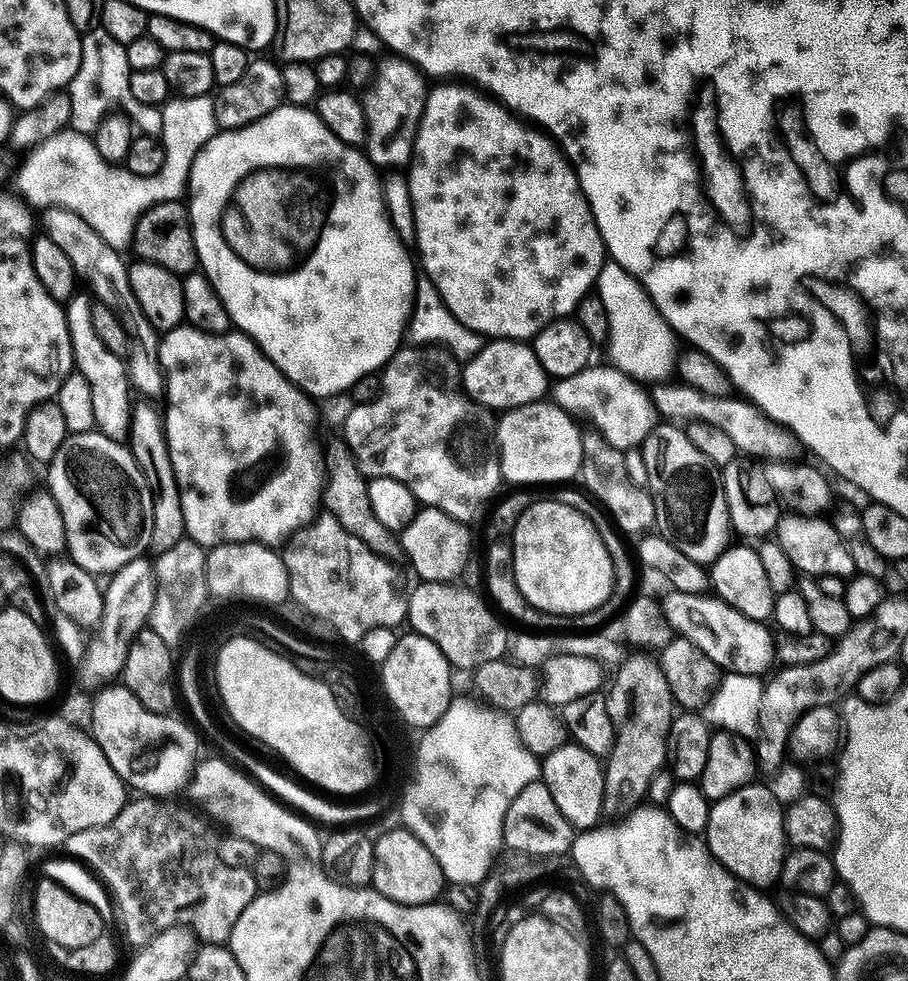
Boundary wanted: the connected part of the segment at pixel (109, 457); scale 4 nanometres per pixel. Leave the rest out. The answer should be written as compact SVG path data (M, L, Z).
M69 438L64 441L64 447L58 450L58 454L54 454L54 458L47 461L48 468L48 492L52 495L55 511L60 512L62 518L62 526L65 527L65 542L67 555L74 562L78 562L78 566L82 566L82 570L93 574L111 574L117 572L122 566L126 566L126 562L131 560L139 560L148 552L148 543L150 542L150 526L154 526L154 510L152 509L152 495L150 494L150 486L146 486L146 478L142 474L142 470L138 470L138 462L134 462L132 457L132 449L125 446L121 441L109 440L107 438L95 438L96 440L88 440L92 438Z

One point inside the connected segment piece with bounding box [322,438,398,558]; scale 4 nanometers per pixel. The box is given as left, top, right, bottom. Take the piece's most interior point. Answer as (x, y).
(345, 497)

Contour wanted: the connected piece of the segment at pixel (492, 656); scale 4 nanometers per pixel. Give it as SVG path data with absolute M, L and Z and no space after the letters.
M426 580L417 585L417 588L406 596L407 627L422 634L422 638L430 638L430 642L434 642L438 650L442 650L453 669L475 670L486 662L501 659L509 651L510 635L508 636L507 630L504 629L505 621L493 611L489 601L481 593L480 597L478 593L463 588L463 583L460 582L443 584Z

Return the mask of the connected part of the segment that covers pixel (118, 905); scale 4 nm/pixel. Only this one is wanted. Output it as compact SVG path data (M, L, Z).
M147 794L129 799L124 809L106 826L70 834L70 838L64 840L63 851L68 851L65 853L71 859L79 860L91 870L108 889L115 919L120 919L124 936L133 946L146 944L151 936L177 926L191 928L197 941L227 945L234 922L238 922L238 914L242 914L258 894L256 880L251 871L238 870L238 866L226 866L226 862L222 862L218 836L212 833L213 825L199 811L191 812L180 804L168 803L172 802Z

